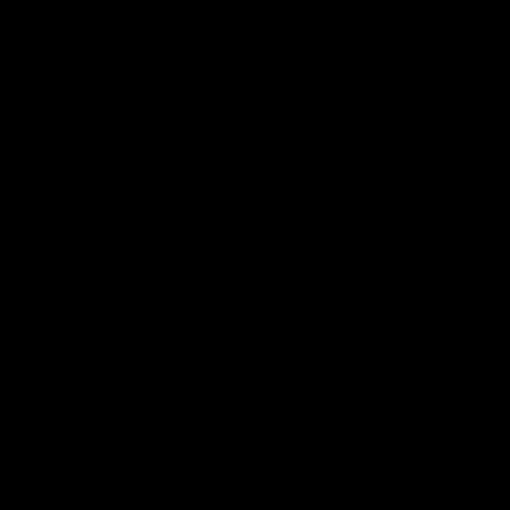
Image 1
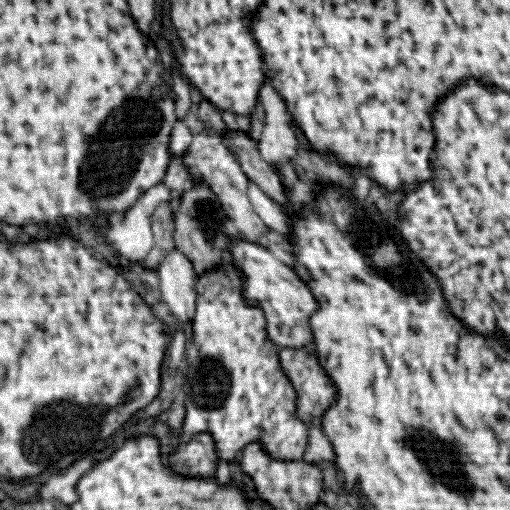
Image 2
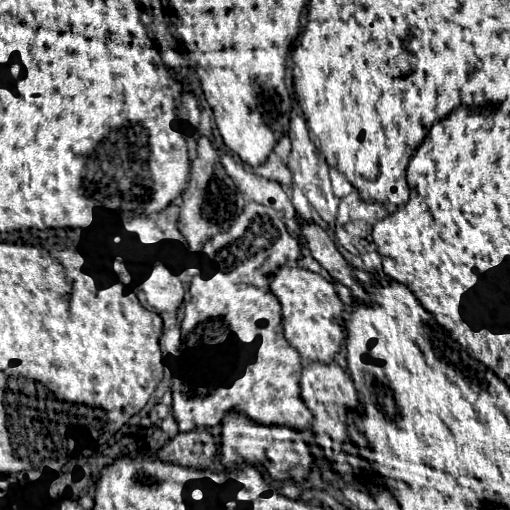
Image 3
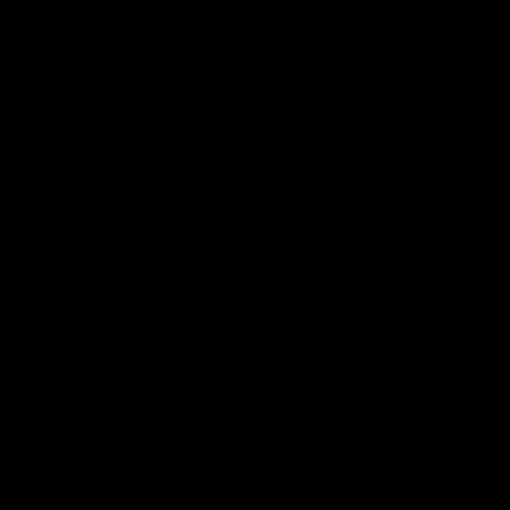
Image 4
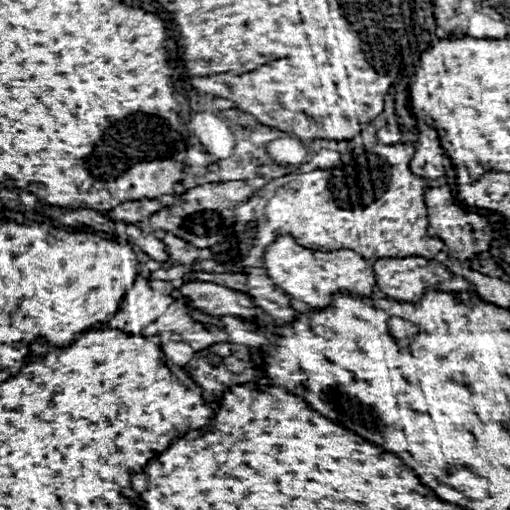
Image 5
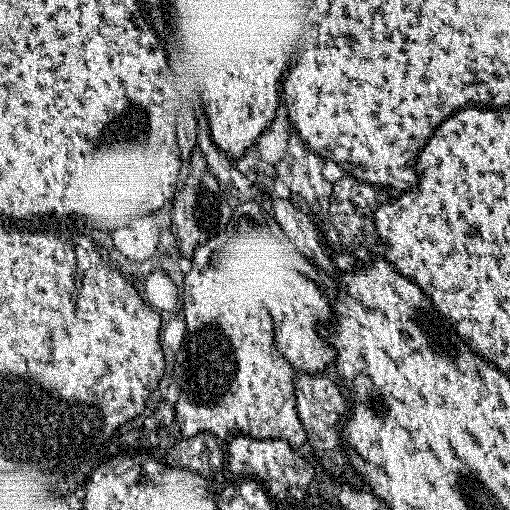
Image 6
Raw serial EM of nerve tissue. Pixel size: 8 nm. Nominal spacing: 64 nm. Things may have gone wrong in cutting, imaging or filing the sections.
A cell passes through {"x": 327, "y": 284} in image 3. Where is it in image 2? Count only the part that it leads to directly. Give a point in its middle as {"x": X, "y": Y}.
{"x": 268, "y": 281}

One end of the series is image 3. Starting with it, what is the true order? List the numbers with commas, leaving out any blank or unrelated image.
3, 6, 5, 2

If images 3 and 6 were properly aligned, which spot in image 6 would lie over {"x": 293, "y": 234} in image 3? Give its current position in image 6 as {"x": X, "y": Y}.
{"x": 279, "y": 231}

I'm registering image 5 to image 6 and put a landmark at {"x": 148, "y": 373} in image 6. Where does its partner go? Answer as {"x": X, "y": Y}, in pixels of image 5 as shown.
{"x": 353, "y": 123}

